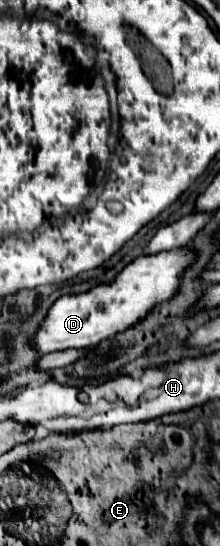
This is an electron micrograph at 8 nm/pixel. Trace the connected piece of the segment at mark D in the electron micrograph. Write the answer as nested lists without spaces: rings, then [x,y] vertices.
[[[187,247],[149,257],[137,257],[135,261],[125,265],[123,271],[111,283],[97,285],[87,293],[59,297],[49,307],[45,319],[39,325],[39,331],[33,335],[29,345],[37,351],[37,355],[65,349],[83,349],[93,347],[99,341],[129,329],[133,323],[145,317],[153,309],[153,305],[167,301],[175,295],[181,271],[189,263],[193,263],[193,259],[195,253]]]

